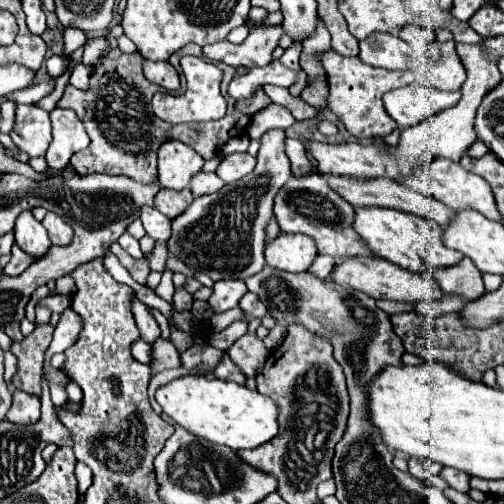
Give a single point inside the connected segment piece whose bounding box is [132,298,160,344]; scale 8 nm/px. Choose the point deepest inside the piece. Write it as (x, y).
(143, 319)

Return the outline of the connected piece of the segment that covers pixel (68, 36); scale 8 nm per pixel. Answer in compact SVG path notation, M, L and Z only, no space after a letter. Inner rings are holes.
M66 28L64 30L64 42L66 42L66 48L64 48L64 52L62 54L72 54L78 46L82 46L84 44L84 40L86 40L86 36L84 36L84 32L80 30L80 28Z

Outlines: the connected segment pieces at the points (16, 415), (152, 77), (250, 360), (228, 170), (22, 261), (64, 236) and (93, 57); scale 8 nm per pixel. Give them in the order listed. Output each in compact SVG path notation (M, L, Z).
M22 390L14 392L14 402L12 408L6 414L8 422L18 425L28 425L36 423L40 418L41 401L38 396L26 394Z
M144 62L144 74L150 82L166 88L166 90L178 90L180 78L178 72L172 68L170 62Z
M244 334L238 338L226 352L232 362L242 370L246 378L256 378L258 372L264 368L264 362L268 358L268 350L264 342L252 334Z
M236 152L236 154L228 154L216 168L216 174L220 176L220 180L224 180L226 184L232 184L240 178L244 178L246 174L252 172L252 168L256 166L256 158L248 152Z
M12 246L10 254L12 254L10 262L4 266L4 272L8 276L18 276L18 274L22 274L32 264L32 256L28 256L28 252L22 252L22 248Z
M48 212L44 216L42 224L48 230L48 236L50 236L52 244L58 244L58 246L70 244L70 240L72 240L72 228L60 216L56 216L54 212Z
M94 38L94 40L86 46L84 56L82 56L82 62L84 62L86 66L94 66L108 50L110 50L110 46L108 46L108 42L106 42L104 38Z

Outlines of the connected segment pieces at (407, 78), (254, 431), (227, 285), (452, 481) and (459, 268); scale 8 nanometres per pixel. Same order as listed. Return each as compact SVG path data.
M332 48L322 54L320 62L326 70L328 94L330 95L328 96L328 107L351 134L364 140L372 136L388 136L396 128L396 122L384 110L382 96L388 90L410 84L414 80L412 72L374 68L374 66L362 64L358 57L345 57L338 52L332 52Z
M190 374L160 386L156 390L156 402L162 406L162 412L166 416L170 416L190 434L198 438L206 438L208 442L214 444L224 444L234 450L258 448L278 432L276 402L236 382Z
M222 280L214 284L214 294L208 298L208 304L214 312L224 312L238 306L238 300L248 292L242 280Z
M443 467L440 474L448 486L460 492L468 492L470 490L470 476L456 468Z
M462 258L452 268L438 268L436 272L430 272L430 276L438 280L442 292L460 294L468 300L476 300L486 292L482 272L468 258Z

